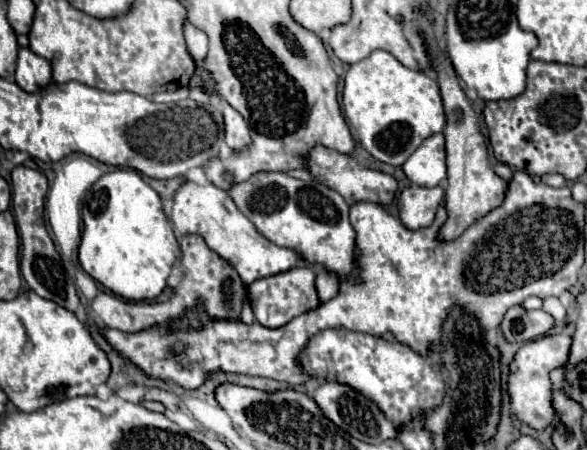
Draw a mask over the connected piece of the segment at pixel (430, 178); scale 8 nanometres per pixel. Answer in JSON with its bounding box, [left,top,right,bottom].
[402,135,446,187]

